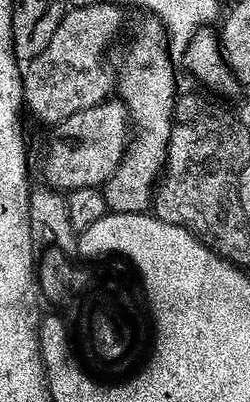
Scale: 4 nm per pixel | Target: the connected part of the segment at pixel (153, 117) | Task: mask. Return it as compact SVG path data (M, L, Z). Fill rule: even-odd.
M157 17L148 19L149 22L142 23L140 31L133 36L132 43L124 54L124 63L120 70L118 66L118 73L114 78L119 101L127 108L128 121L134 131L118 168L102 187L109 211L118 214L139 214L149 209L153 191L167 160L167 146L178 97L177 67L168 53L168 36Z

